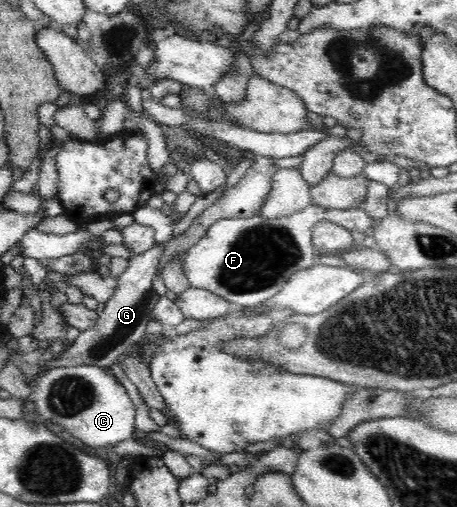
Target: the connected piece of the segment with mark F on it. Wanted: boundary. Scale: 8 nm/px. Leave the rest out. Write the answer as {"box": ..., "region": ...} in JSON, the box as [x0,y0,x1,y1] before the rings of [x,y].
{"box":[181,205,371,307],"region":[[[310,205],[289,217],[271,219],[259,214],[215,222],[207,235],[181,257],[190,286],[208,290],[229,300],[232,306],[257,307],[273,298],[295,272],[316,263],[312,257],[312,233],[317,224],[331,221],[351,232],[371,228],[371,217],[357,209],[329,209]]]}

